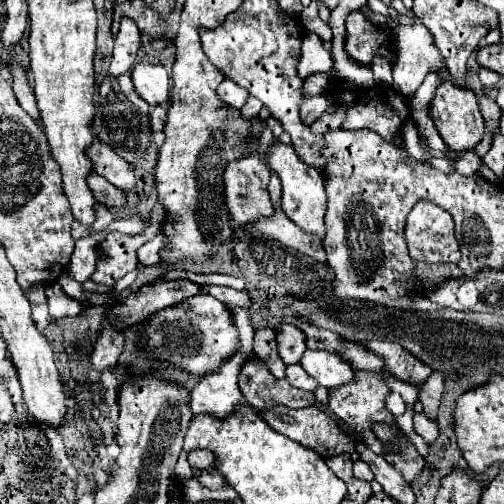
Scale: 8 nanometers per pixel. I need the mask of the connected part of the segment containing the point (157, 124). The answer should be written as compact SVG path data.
M157 105L157 107L151 109L151 127L153 127L153 131L163 131L165 113L167 113L167 109L163 105Z

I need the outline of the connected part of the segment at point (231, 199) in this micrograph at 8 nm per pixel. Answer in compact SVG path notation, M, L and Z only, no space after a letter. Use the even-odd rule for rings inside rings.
M259 153L245 155L239 161L231 161L225 167L223 173L223 185L225 185L225 207L231 219L231 225L245 225L245 221L251 221L253 217L261 217L261 213L273 213L273 205L267 193L269 183L269 167L259 157Z

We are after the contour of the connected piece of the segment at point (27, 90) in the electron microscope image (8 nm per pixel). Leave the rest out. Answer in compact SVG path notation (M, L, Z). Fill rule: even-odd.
M9 59L9 69L11 69L11 75L13 75L13 91L15 91L15 97L19 101L19 105L37 121L41 121L39 117L39 109L37 109L37 101L35 101L35 95L33 95L33 89L29 85L29 77L25 73L25 69L15 61L15 59Z

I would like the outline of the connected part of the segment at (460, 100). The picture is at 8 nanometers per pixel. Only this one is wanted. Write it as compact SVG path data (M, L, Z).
M443 79L433 95L433 101L429 105L429 117L433 121L433 125L437 127L439 135L443 137L443 141L447 143L447 147L451 151L457 151L457 153L463 153L463 151L469 151L473 149L481 137L483 137L483 117L481 117L481 111L479 111L479 105L477 105L477 97L471 89L467 87L459 87L455 85L453 81L447 81Z

